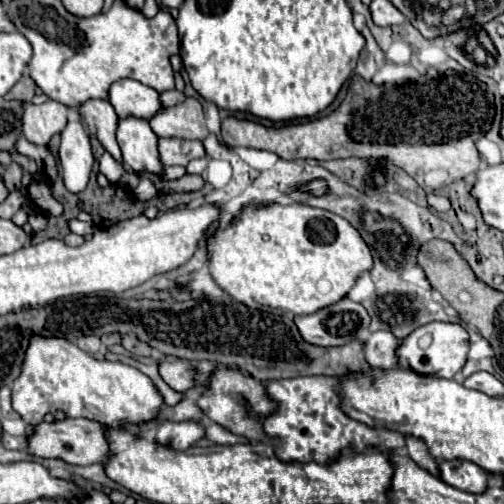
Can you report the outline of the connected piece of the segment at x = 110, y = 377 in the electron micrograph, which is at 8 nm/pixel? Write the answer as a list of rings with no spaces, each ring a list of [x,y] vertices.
[[[33,337],[29,341],[21,373],[13,381],[11,393],[13,409],[29,425],[41,423],[47,413],[55,411],[63,411],[67,417],[95,419],[105,425],[137,425],[153,419],[163,405],[163,397],[153,381],[139,369],[117,361],[99,361],[61,337]]]

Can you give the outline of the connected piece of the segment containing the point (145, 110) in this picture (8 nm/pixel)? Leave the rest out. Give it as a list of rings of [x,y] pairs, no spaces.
[[[123,79],[111,85],[109,101],[115,107],[119,117],[139,117],[153,119],[161,111],[159,93],[153,87],[147,87],[133,79]]]

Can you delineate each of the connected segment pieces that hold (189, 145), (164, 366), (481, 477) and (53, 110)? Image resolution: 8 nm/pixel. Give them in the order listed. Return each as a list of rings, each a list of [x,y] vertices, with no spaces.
[[[159,139],[159,155],[165,165],[187,165],[191,159],[205,157],[205,147],[201,141],[187,139]]]
[[[159,359],[159,373],[163,377],[163,381],[173,387],[179,393],[185,393],[187,389],[193,387],[193,363],[189,361],[175,361],[175,363],[167,363],[165,359]]]
[[[439,461],[439,469],[441,469],[441,479],[447,485],[455,489],[465,489],[467,493],[481,493],[481,489],[485,489],[489,481],[489,473],[471,461]]]
[[[47,99],[41,105],[25,105],[23,135],[35,145],[47,145],[49,139],[61,133],[67,125],[69,109],[57,101]]]

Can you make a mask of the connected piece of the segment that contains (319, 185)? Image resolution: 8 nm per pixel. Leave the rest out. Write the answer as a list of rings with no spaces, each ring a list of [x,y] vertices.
[[[313,179],[313,181],[305,183],[305,185],[301,185],[301,191],[309,193],[313,197],[321,197],[321,195],[327,195],[329,193],[329,187],[327,187],[325,179]]]

